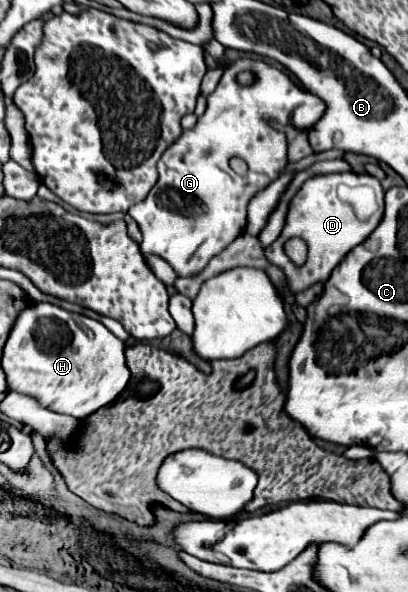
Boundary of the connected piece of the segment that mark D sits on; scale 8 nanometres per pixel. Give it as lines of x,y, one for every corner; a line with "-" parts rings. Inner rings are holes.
331,173
307,179
289,203
285,227
277,241
265,249
269,263
283,269
287,277
287,289
297,295
315,283
325,283
333,269
343,261
343,257
359,243
363,243
369,233
379,225
384,213
385,191
380,181
367,173
-
291,237
301,237
309,245
309,257
303,267
289,261
283,245

